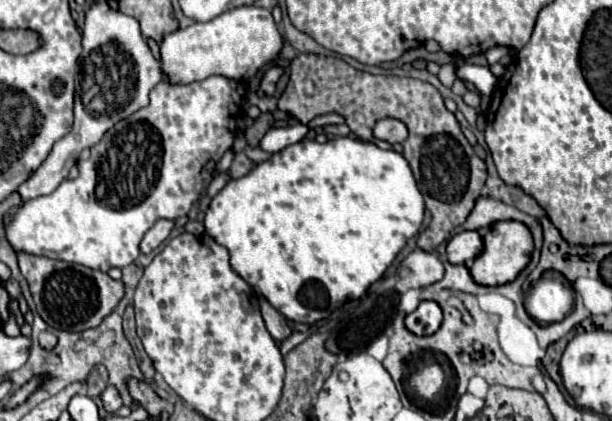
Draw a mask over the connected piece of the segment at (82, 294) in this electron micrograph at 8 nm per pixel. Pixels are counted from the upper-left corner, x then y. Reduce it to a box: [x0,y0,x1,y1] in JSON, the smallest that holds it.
[17,254,125,332]

